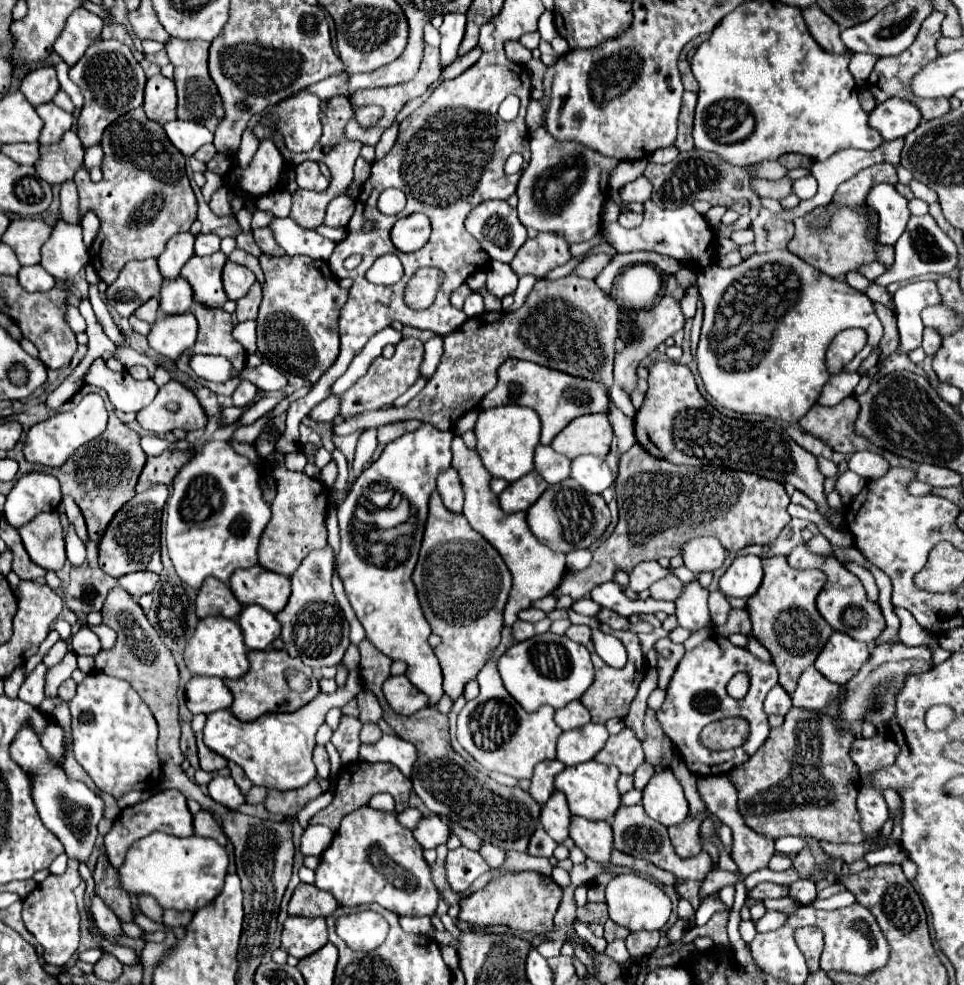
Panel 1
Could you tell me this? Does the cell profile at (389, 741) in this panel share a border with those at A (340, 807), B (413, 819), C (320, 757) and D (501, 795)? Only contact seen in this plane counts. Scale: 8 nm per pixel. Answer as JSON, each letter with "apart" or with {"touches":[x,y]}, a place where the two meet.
{"A":{"touches":[387,762]},"B":"apart","C":"apart","D":{"touches":[413,747]}}

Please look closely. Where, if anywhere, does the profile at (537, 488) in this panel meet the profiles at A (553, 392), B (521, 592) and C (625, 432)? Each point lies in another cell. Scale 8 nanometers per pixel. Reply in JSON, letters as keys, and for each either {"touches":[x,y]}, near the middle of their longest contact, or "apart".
{"A":"apart","B":{"touches":[504,510]},"C":"apart"}

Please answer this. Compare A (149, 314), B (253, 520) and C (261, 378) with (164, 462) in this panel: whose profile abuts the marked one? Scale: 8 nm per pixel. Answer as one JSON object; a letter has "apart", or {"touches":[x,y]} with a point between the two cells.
{"A":"apart","B":{"touches":[179,470]},"C":"apart"}

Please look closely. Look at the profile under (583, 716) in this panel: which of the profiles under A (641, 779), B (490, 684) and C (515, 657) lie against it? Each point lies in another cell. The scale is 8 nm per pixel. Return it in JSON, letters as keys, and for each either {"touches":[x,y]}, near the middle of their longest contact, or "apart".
{"A":"apart","B":{"touches":[555,722]},"C":{"touches":[567,704]}}

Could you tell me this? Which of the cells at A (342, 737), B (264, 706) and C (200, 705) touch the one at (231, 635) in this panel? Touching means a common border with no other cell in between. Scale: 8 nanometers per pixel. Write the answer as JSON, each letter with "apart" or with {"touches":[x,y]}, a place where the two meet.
{"A":"apart","B":{"touches":[245,672]},"C":{"touches":[208,676]}}

